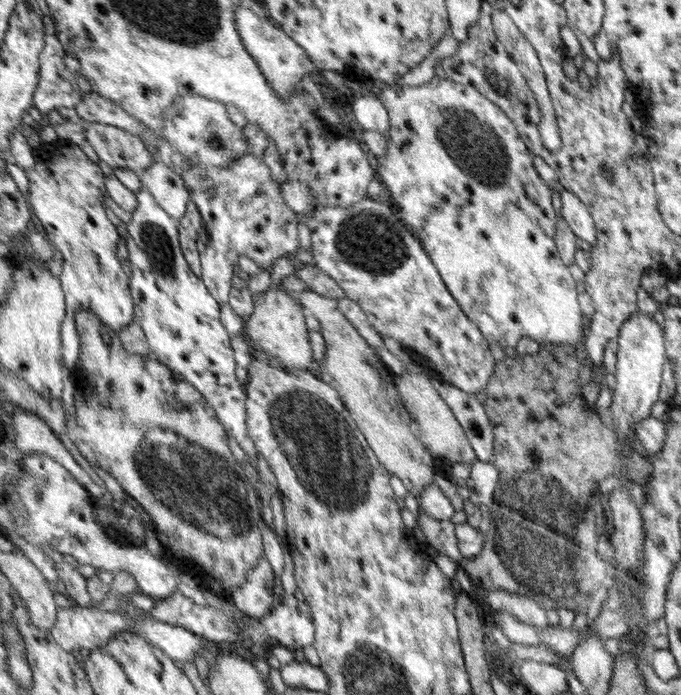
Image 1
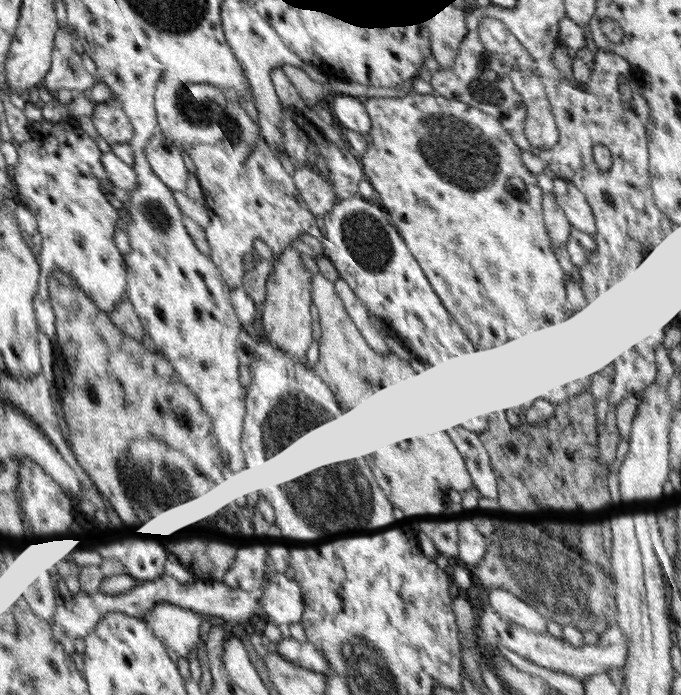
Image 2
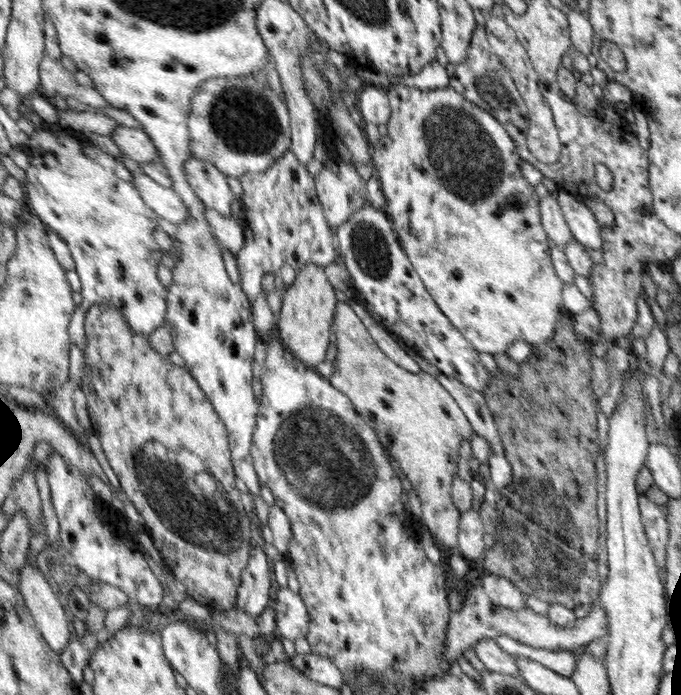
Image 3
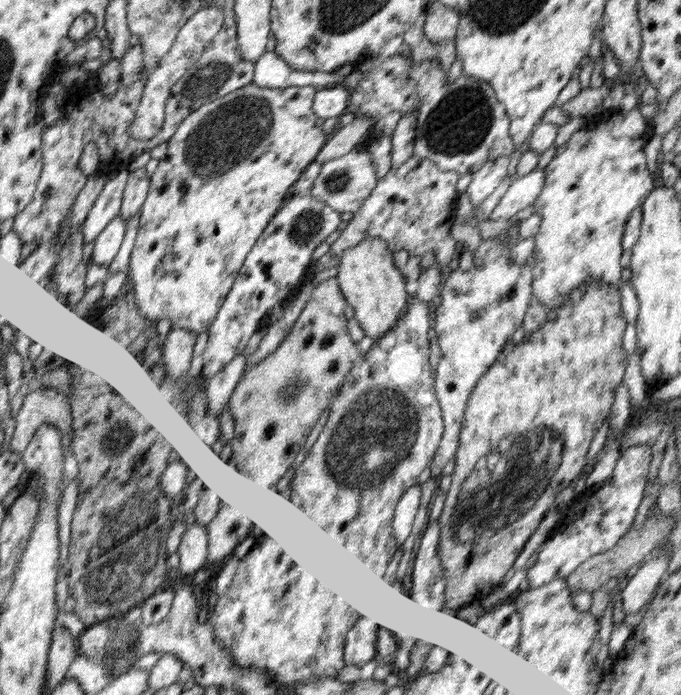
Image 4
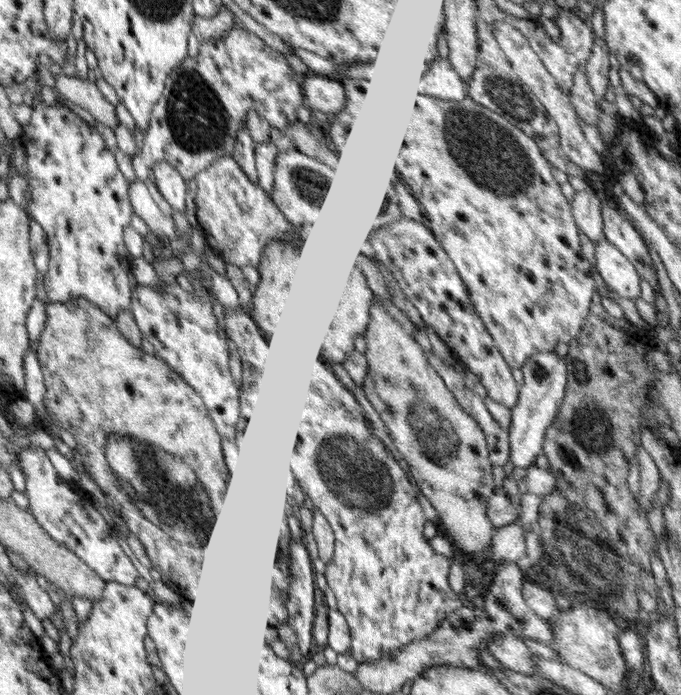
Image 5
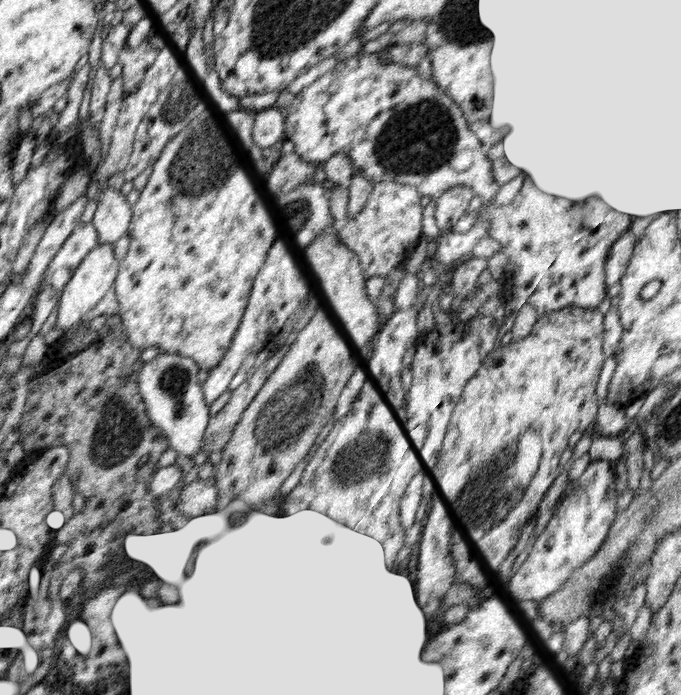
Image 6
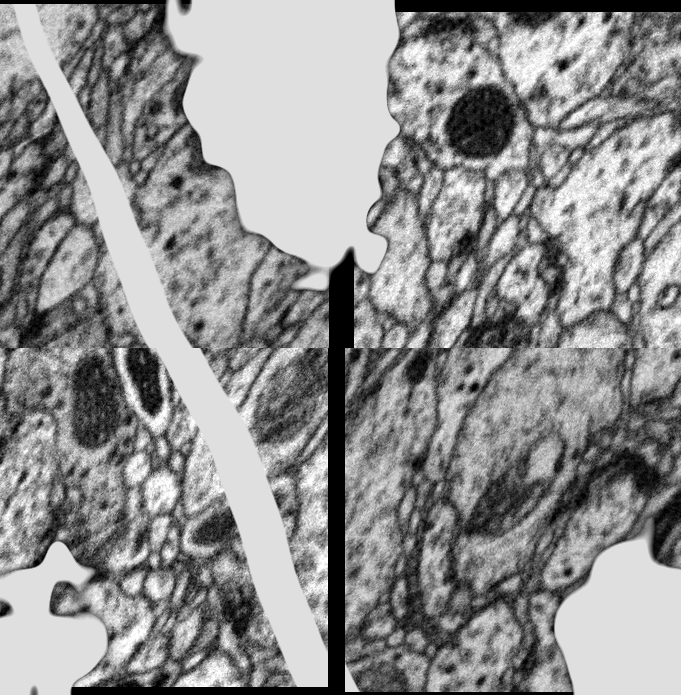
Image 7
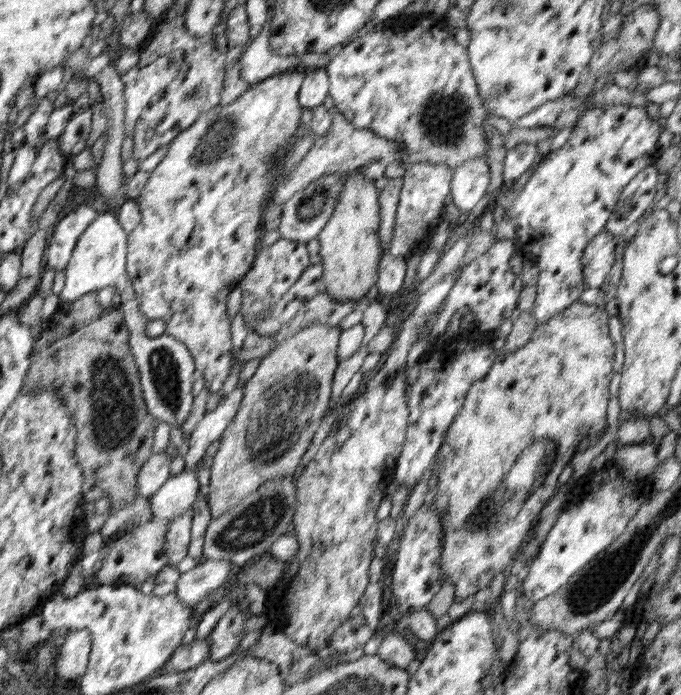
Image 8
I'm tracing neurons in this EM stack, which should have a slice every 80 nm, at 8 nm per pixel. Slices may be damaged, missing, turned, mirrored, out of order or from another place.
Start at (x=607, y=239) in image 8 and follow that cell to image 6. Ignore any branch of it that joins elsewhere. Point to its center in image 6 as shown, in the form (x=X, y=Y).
(x=618, y=260)

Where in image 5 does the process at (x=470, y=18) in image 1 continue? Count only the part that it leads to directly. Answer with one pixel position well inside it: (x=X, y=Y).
(x=460, y=13)

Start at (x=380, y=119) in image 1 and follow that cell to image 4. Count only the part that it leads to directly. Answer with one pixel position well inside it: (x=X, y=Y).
(x=330, y=103)

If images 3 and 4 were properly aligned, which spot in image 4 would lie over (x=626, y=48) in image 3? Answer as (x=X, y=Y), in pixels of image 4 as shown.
(x=68, y=16)

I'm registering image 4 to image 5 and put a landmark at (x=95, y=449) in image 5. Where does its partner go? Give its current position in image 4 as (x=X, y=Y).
(x=574, y=449)

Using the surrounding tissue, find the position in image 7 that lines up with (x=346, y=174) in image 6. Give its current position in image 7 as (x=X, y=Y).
(x=421, y=154)

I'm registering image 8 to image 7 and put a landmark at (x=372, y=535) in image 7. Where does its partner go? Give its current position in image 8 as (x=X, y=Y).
(x=349, y=546)

